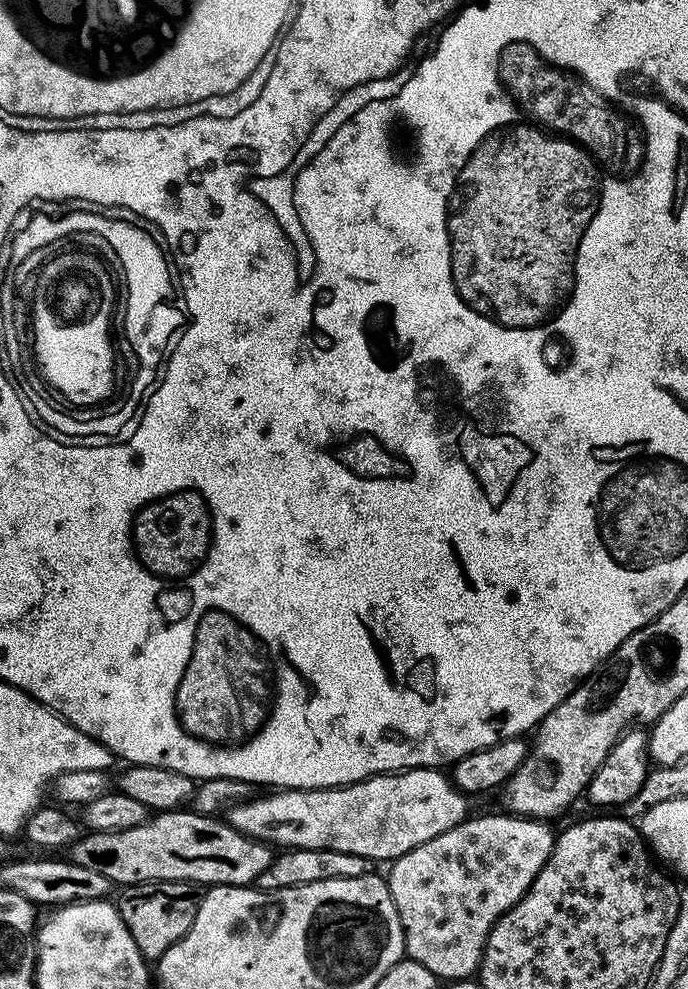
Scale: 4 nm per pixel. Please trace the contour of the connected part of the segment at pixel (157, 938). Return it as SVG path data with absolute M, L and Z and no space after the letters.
M137 884L123 889L124 897L118 900L120 917L130 930L130 938L138 942L138 950L149 962L159 961L170 946L174 946L192 928L194 918L200 909L201 897L190 884Z

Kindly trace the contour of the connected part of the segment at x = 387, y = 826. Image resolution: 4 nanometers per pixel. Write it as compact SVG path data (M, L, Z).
M410 768L391 774L377 774L360 781L359 784L346 784L342 788L289 788L272 790L269 796L257 800L245 799L231 809L226 816L227 823L253 840L263 840L277 849L321 848L322 850L342 850L346 854L358 854L373 862L397 860L402 854L438 838L446 830L469 819L469 797L452 785L443 771L434 768Z

